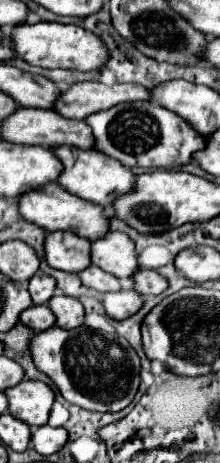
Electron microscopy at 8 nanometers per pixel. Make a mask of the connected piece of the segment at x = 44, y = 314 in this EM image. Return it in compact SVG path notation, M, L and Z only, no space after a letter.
M32 305L32 307L28 307L28 311L24 311L20 315L20 321L26 327L30 327L32 331L36 331L36 333L40 333L40 331L44 331L44 329L48 329L48 327L52 327L56 323L54 313L46 305Z

